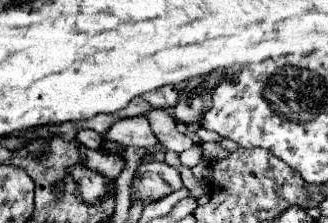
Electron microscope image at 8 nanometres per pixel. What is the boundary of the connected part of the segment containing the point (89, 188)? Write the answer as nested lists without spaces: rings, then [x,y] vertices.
[[[74,166],[70,172],[78,182],[78,198],[86,204],[98,202],[98,198],[106,196],[106,192],[112,192],[112,184],[106,184],[106,180],[98,172],[82,166]]]

